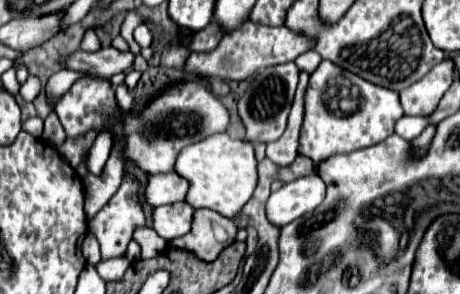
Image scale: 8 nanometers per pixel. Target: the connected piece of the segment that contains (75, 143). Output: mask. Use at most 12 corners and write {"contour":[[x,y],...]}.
{"contour":[[97,130],[67,138],[59,148],[73,168],[81,164]]}

